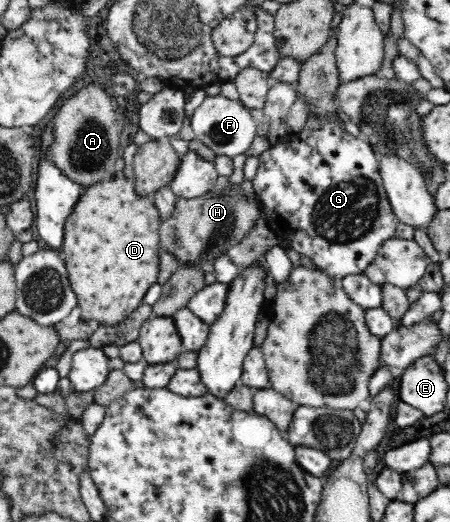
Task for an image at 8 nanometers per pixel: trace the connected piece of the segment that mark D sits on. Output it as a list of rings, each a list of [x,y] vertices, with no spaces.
[[[123,175],[99,181],[83,190],[73,214],[65,222],[65,262],[71,288],[77,295],[80,318],[94,325],[116,325],[123,322],[143,301],[143,296],[157,282],[159,272],[159,210],[147,195],[137,195],[135,183]]]

